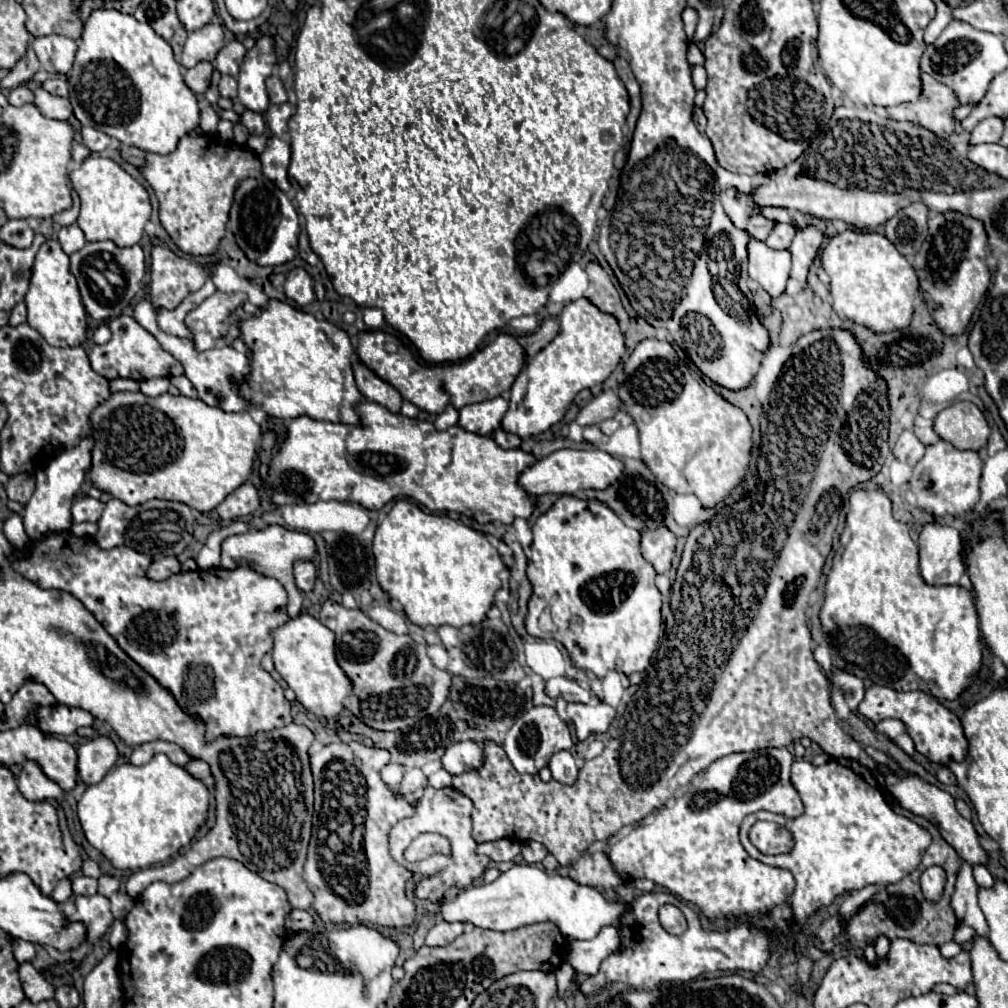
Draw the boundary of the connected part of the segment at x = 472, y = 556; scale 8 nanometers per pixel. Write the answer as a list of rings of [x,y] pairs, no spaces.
[[[396,501],[386,519],[378,525],[374,535],[374,557],[380,587],[392,599],[400,601],[408,619],[420,627],[464,627],[480,623],[494,603],[494,593],[500,589],[498,573],[504,569],[500,553],[490,545],[484,533],[478,533],[464,523],[450,519],[448,515],[424,513],[410,501]]]

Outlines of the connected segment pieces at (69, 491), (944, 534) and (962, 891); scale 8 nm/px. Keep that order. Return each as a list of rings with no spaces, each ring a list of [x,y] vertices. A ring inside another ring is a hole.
[[[90,433],[82,437],[80,445],[72,451],[62,451],[56,455],[44,469],[36,471],[36,489],[30,497],[30,501],[24,507],[24,531],[30,537],[30,541],[36,541],[36,537],[44,537],[44,533],[64,533],[70,531],[72,515],[70,507],[74,501],[74,495],[78,493],[80,485],[84,483],[84,477],[90,467],[90,451],[92,451],[92,439]]]
[[[924,525],[918,549],[920,575],[928,585],[956,585],[962,573],[966,573],[962,535],[954,527]]]
[[[962,861],[958,875],[956,875],[954,895],[950,899],[950,905],[952,905],[952,911],[956,913],[956,919],[962,925],[972,927],[978,935],[986,935],[988,923],[976,901],[976,891],[978,891],[978,885],[972,877],[972,867],[966,861]]]

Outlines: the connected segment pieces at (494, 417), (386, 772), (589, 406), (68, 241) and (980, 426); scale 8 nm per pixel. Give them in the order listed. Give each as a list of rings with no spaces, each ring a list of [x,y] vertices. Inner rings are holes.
[[[494,397],[490,401],[472,403],[460,409],[458,425],[476,435],[492,435],[498,427],[508,409],[508,401],[502,397]]]
[[[390,763],[390,765],[386,765],[384,769],[382,769],[382,779],[386,781],[386,785],[388,787],[396,787],[400,781],[402,781],[402,777],[404,777],[404,767],[402,765],[396,765],[396,763]]]
[[[602,391],[600,395],[596,395],[590,403],[586,403],[578,415],[576,415],[576,423],[582,425],[582,427],[588,427],[588,425],[598,425],[602,423],[604,419],[610,419],[614,417],[622,407],[622,401],[618,399],[618,395],[614,391]]]
[[[68,225],[68,227],[62,227],[58,231],[58,241],[64,249],[66,255],[72,255],[76,251],[80,251],[84,245],[86,245],[86,239],[84,239],[84,233],[80,231],[78,225]]]
[[[970,401],[952,403],[934,419],[934,431],[956,449],[978,451],[986,445],[990,427],[980,409]]]

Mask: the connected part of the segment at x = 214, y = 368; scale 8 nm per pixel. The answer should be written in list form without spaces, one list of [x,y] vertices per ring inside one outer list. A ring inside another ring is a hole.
[[[142,299],[140,303],[134,305],[134,319],[144,327],[148,329],[158,341],[160,345],[168,351],[168,353],[174,353],[174,357],[184,365],[184,371],[186,371],[186,377],[192,381],[192,385],[196,387],[198,391],[198,397],[212,405],[212,407],[220,407],[224,411],[248,411],[250,405],[238,397],[238,393],[234,391],[234,381],[230,381],[230,377],[236,379],[236,383],[240,383],[246,375],[248,375],[248,359],[242,351],[238,351],[236,347],[216,347],[216,349],[210,349],[210,351],[196,351],[192,341],[190,339],[182,339],[182,337],[172,337],[172,335],[166,335],[158,329],[158,323],[156,323],[156,315],[152,311],[152,303],[148,299]]]

